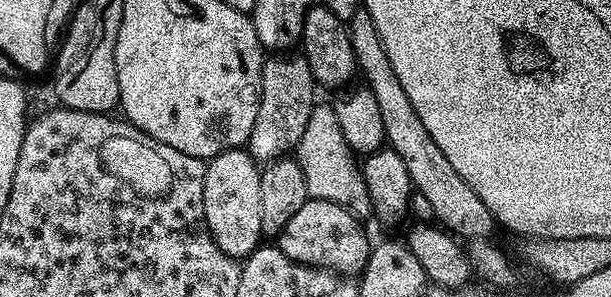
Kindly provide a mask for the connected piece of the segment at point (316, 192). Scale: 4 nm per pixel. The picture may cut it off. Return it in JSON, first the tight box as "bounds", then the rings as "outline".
{"bounds":[293,104,372,220],"outline":[[[316,104],[309,116],[309,125],[301,140],[295,145],[293,157],[301,172],[305,172],[305,188],[308,198],[329,200],[339,204],[360,220],[372,217],[371,197],[365,188],[360,163],[353,155],[345,136],[341,136],[341,124],[337,124],[337,112],[334,105]]]}

